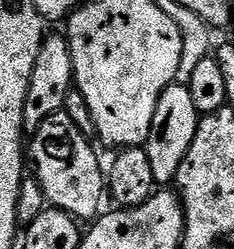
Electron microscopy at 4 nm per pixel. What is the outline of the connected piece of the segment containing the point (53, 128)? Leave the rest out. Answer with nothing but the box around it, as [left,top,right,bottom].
[27,113,107,220]

